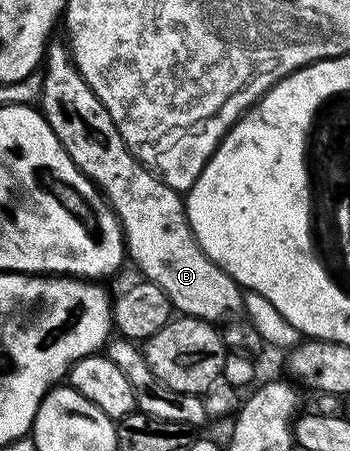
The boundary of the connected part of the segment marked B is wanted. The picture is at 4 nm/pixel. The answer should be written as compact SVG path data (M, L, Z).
M49 42L42 60L44 80L38 107L50 129L66 149L70 161L78 165L80 172L100 190L101 195L112 206L112 212L118 217L120 227L124 231L127 258L136 262L137 269L144 274L141 276L147 282L158 285L158 289L162 289L166 297L170 297L173 308L181 316L204 319L213 325L229 317L239 316L236 314L244 311L242 288L198 245L192 227L188 224L188 209L181 192L170 189L170 185L166 185L148 168L142 166L134 157L134 153L130 153L126 141L122 141L122 133L118 133L118 125L114 125L110 113L106 113L106 105L98 101L98 97L90 89L90 85L86 85L82 73L76 68L71 50L63 42L56 42Z

